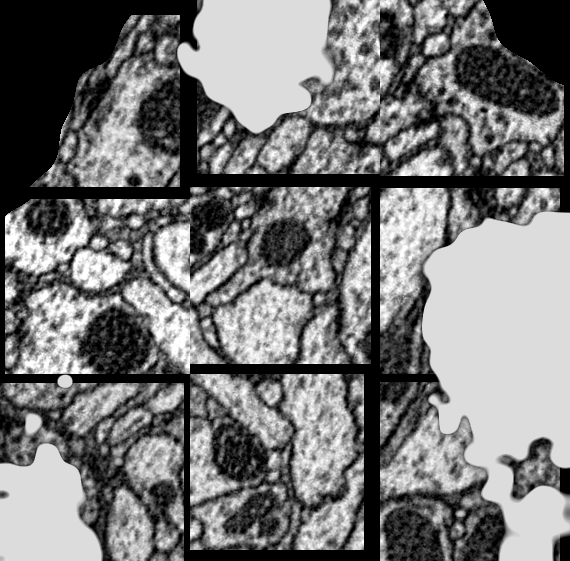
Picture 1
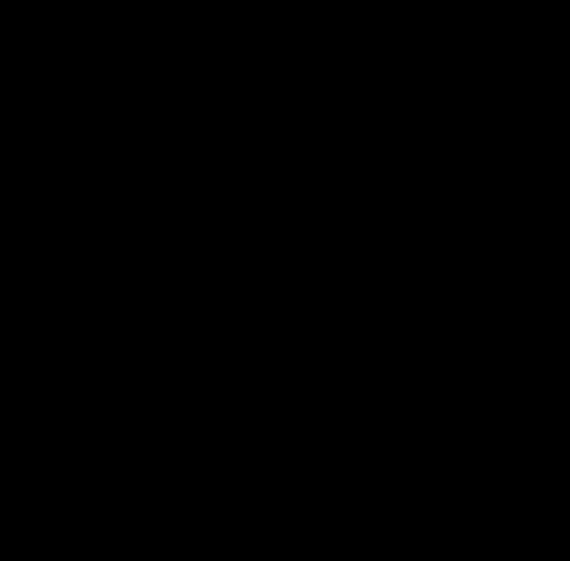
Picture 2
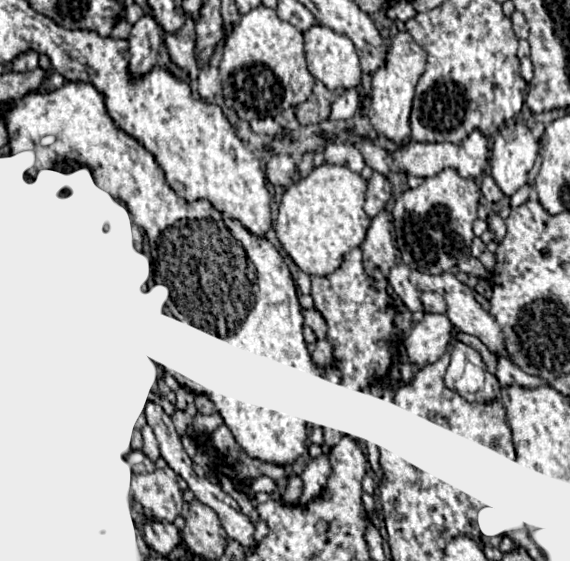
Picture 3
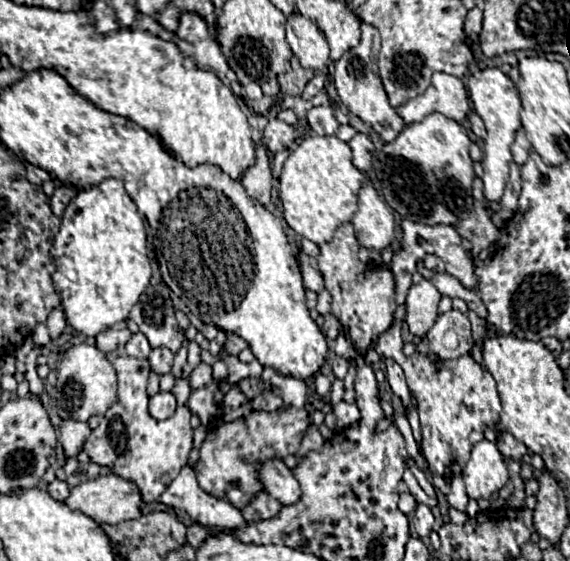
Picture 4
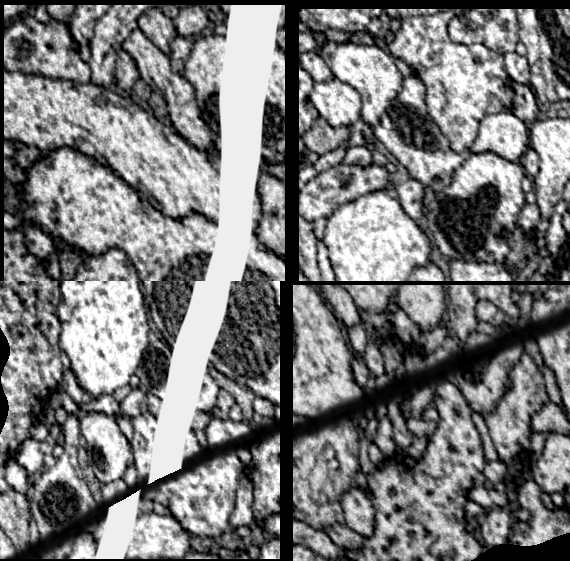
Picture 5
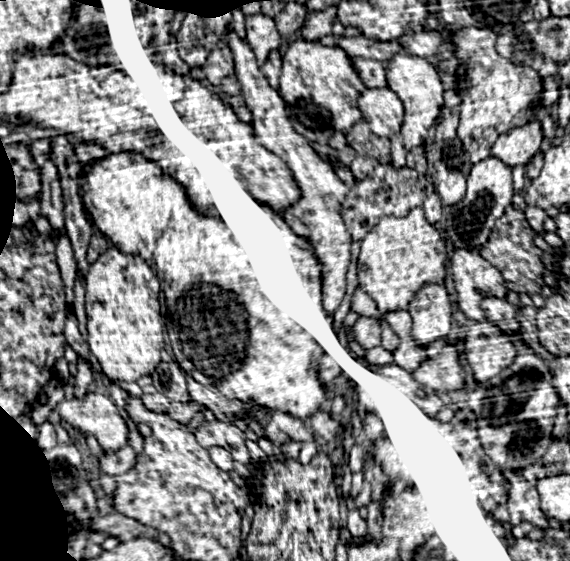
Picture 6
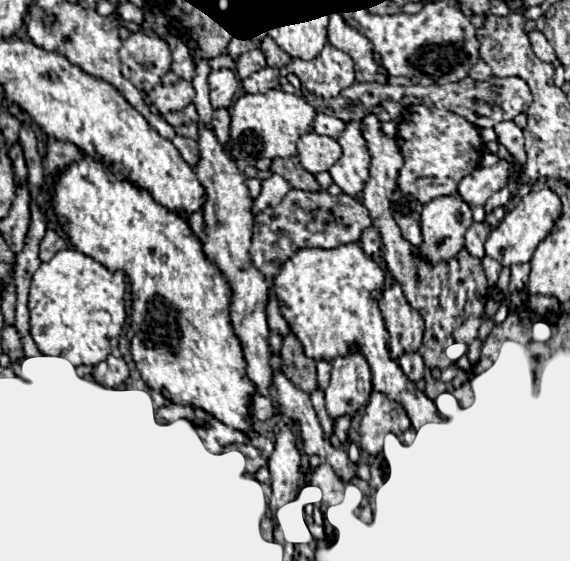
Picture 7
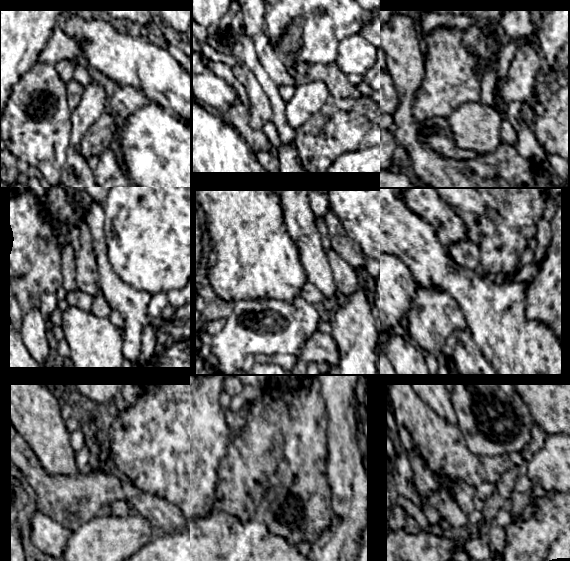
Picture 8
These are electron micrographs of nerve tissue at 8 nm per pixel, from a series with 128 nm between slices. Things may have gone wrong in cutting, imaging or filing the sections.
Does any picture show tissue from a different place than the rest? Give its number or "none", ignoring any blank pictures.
none

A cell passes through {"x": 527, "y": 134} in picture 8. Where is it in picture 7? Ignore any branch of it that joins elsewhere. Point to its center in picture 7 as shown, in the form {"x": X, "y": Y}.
{"x": 503, "y": 196}

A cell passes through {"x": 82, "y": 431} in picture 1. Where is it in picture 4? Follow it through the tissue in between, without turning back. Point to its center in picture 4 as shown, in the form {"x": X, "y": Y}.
{"x": 357, "y": 83}

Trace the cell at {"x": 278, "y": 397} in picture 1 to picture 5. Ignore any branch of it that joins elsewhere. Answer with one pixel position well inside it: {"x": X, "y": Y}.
{"x": 319, "y": 198}

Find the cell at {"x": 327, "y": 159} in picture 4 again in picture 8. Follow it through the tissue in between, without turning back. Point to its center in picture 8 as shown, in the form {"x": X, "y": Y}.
{"x": 375, "y": 200}

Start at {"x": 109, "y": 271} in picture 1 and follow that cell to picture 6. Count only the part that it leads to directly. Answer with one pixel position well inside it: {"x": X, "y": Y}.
{"x": 566, "y": 163}

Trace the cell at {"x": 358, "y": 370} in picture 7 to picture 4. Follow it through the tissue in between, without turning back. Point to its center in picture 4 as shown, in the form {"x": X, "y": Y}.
{"x": 374, "y": 225}

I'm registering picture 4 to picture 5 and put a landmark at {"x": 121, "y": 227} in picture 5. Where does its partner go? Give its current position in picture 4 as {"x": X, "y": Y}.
{"x": 121, "y": 158}

